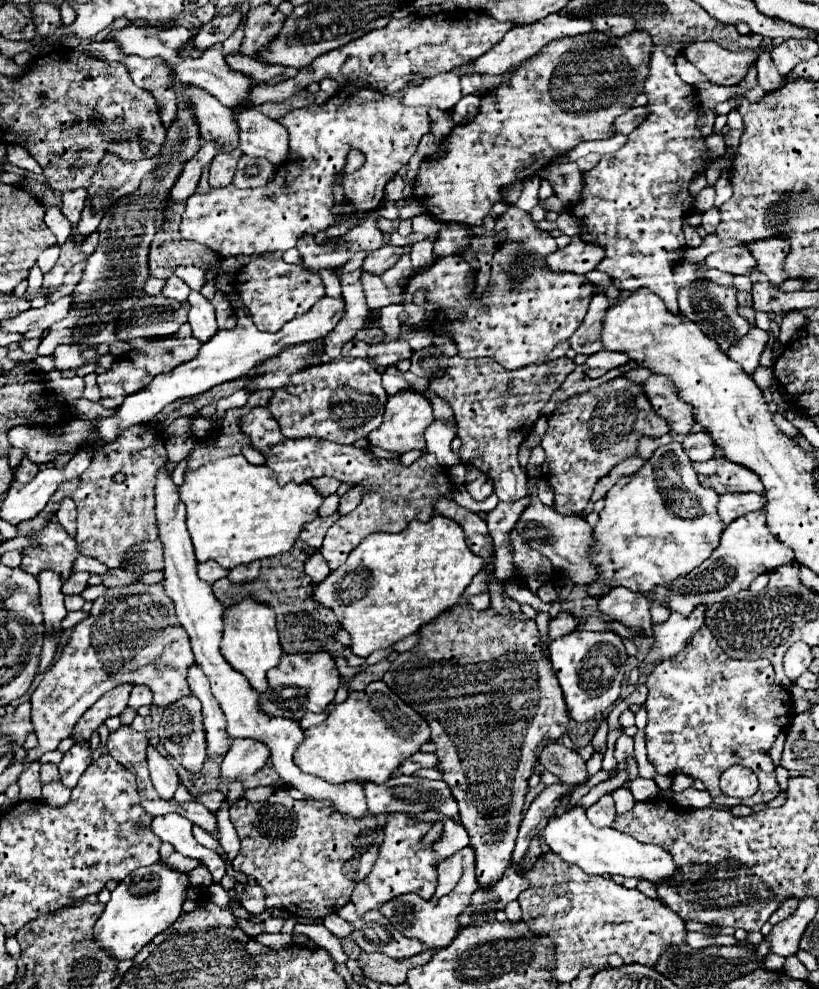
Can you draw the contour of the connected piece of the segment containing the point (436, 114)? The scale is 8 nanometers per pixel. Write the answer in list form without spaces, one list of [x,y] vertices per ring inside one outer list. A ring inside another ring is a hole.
[[[430,108],[428,110],[428,116],[430,116],[430,124],[432,124],[432,134],[442,140],[448,136],[448,132],[456,126],[450,112],[444,112],[444,110],[438,110],[438,108]]]

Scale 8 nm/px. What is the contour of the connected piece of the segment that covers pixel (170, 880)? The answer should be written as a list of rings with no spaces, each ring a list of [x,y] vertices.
[[[162,860],[144,868],[136,868],[136,872],[132,872],[128,880],[122,880],[112,892],[110,902],[94,926],[94,940],[118,960],[134,958],[144,944],[150,944],[154,936],[176,922],[176,918],[182,914],[188,888],[188,874],[170,868]]]

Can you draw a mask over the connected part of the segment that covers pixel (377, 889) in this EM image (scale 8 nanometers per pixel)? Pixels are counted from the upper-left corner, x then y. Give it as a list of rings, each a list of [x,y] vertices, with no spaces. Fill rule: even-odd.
[[[390,814],[384,826],[384,842],[380,846],[380,854],[376,864],[372,866],[370,874],[356,884],[352,892],[352,904],[356,906],[356,914],[364,916],[368,910],[378,910],[380,904],[386,904],[388,900],[414,892],[424,900],[430,900],[436,890],[436,864],[440,862],[436,852],[432,848],[420,848],[420,840],[424,838],[424,832],[432,828],[434,822],[418,822],[412,820],[406,814]]]

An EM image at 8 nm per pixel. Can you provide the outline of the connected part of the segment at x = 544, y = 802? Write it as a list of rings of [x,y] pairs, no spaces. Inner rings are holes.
[[[562,782],[546,786],[546,790],[530,804],[530,808],[526,810],[524,820],[520,824],[516,848],[514,848],[514,854],[512,854],[512,864],[514,866],[520,866],[522,858],[528,852],[530,840],[544,828],[544,824],[548,824],[548,816],[552,816],[556,806],[558,806],[558,802],[560,802],[560,798],[570,794],[572,788],[574,786],[568,786],[568,784],[562,784]]]

